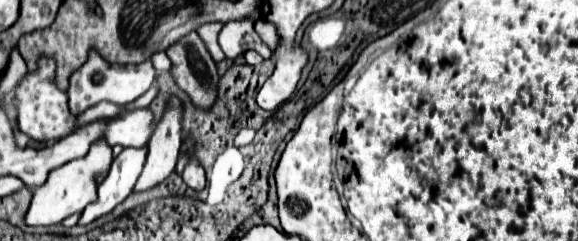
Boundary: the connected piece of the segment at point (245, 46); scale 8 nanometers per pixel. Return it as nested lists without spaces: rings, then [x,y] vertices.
[[[242,20],[240,24],[226,24],[218,36],[218,42],[226,54],[226,58],[236,60],[238,56],[244,56],[248,50],[256,50],[262,58],[270,58],[272,50],[262,42],[262,38],[256,34],[254,26]]]

